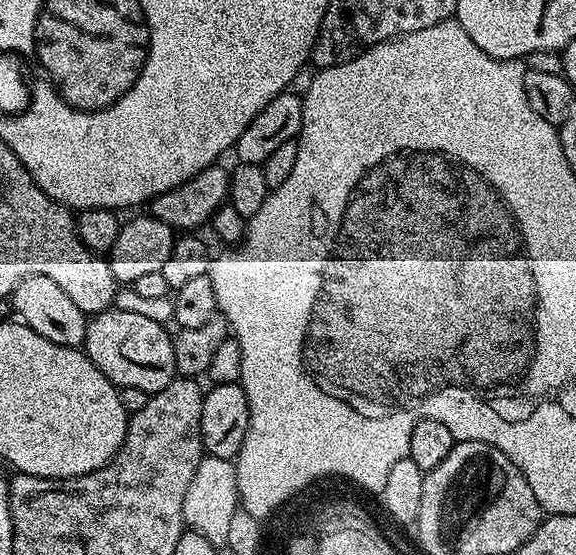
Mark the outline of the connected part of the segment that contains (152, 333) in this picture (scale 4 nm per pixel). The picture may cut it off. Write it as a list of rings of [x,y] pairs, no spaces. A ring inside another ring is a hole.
[[[112,308],[94,315],[87,323],[82,349],[99,371],[124,391],[144,390],[144,395],[150,396],[177,377],[172,335],[167,335],[166,328],[157,319],[139,310]]]

